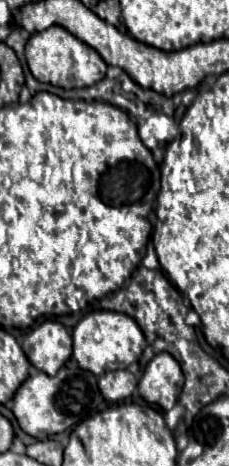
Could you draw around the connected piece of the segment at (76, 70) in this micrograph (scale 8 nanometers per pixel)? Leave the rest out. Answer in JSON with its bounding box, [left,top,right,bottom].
[26,26,106,88]

